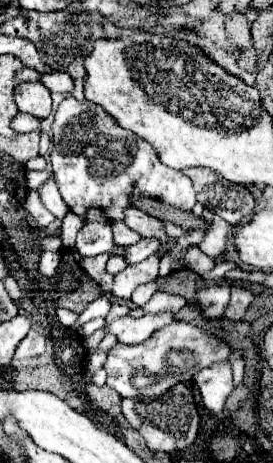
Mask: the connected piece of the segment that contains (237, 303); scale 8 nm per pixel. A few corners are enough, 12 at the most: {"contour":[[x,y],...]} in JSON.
{"contour":[[231,289],[223,319],[243,321],[251,291]]}

